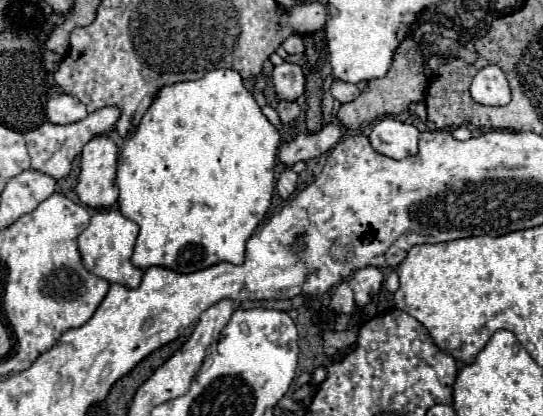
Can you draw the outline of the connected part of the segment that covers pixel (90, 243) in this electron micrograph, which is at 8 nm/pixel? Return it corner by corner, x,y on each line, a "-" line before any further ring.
115,208
97,210
91,216
89,226
79,236
79,250
85,268
91,270
95,276
109,280
111,284
117,282
117,284
125,284
127,288
137,288
143,276
143,270
131,264
131,254
133,254
137,234
139,234
139,226
133,220
125,218
119,210

